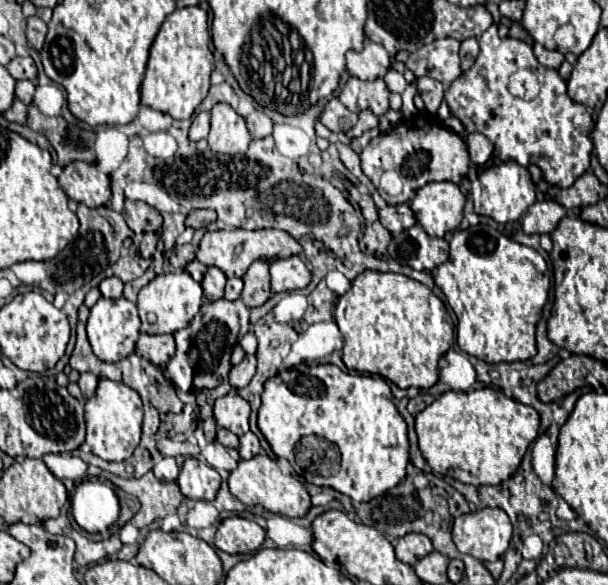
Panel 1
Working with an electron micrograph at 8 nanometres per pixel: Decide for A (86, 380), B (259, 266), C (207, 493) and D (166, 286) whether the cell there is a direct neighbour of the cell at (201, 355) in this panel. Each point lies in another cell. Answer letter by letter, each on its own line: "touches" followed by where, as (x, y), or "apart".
A: apart
B: touches (244, 303)
C: apart
D: touches (195, 316)

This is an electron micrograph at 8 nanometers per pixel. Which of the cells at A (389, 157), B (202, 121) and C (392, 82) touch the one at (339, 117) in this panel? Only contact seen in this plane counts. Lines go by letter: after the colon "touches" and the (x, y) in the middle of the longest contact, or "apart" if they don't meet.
A: apart
B: apart
C: apart

